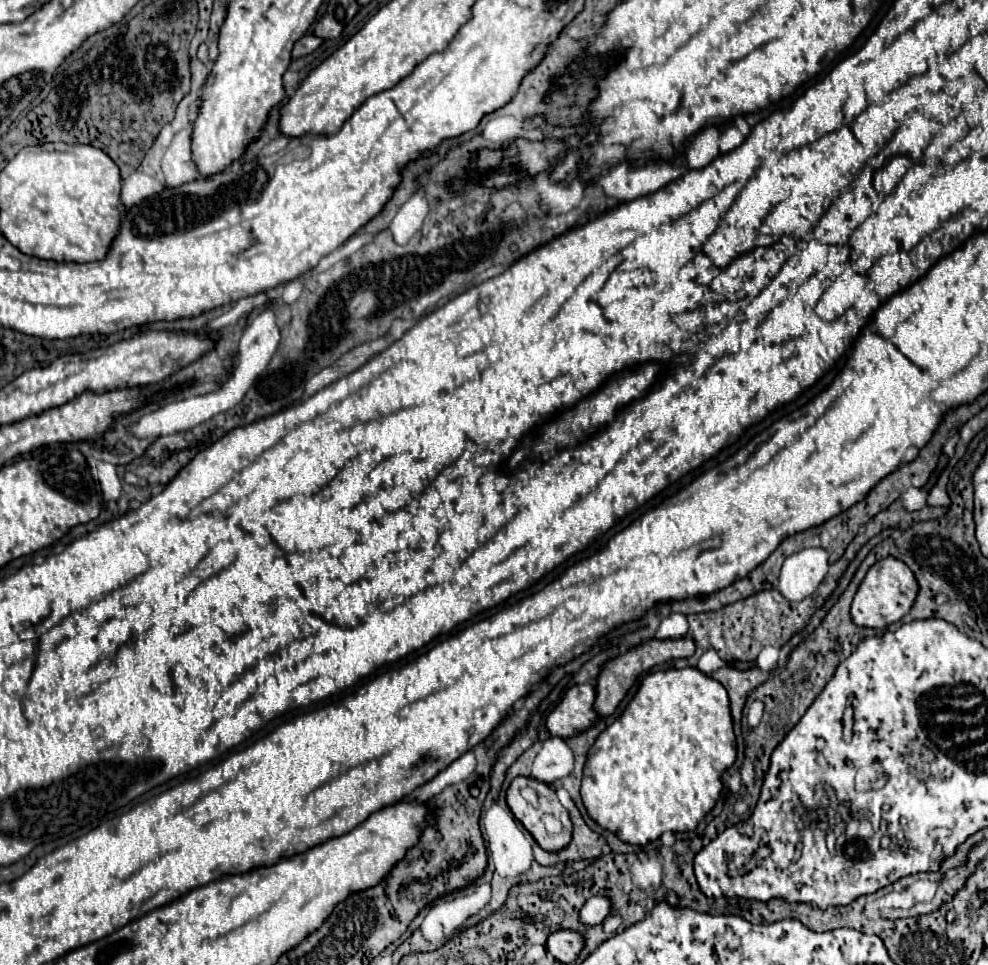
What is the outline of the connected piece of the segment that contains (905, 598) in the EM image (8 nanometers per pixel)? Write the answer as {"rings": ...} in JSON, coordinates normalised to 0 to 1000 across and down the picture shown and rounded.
{"rings":[[[895,578],[891,582],[887,582],[879,593],[877,599],[872,601],[864,624],[862,624],[862,645],[866,649],[874,649],[874,651],[897,651],[905,645],[909,645],[925,626],[929,618],[929,603],[923,595],[923,591],[909,578]]]}

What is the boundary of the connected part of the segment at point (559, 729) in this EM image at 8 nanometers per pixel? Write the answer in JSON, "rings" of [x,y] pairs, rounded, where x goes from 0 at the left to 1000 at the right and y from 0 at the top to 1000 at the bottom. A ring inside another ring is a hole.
{"rings":[[[587,709],[577,713],[563,736],[555,742],[553,752],[559,763],[579,765],[593,754],[599,754],[605,746],[601,736],[603,713],[599,709]]]}

